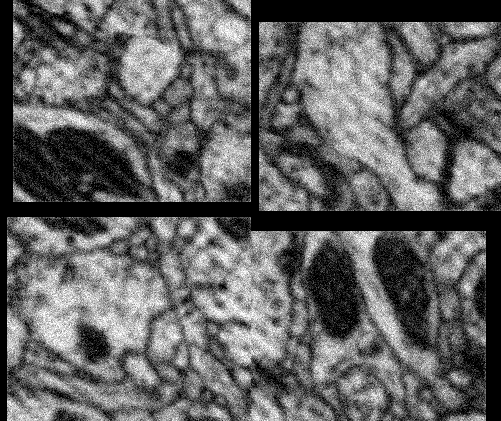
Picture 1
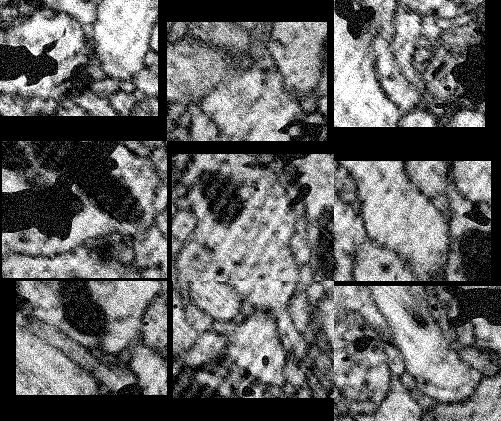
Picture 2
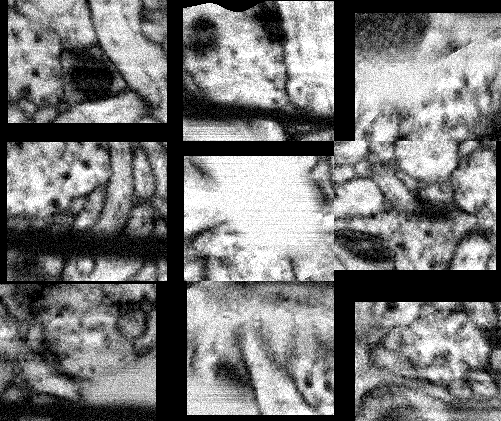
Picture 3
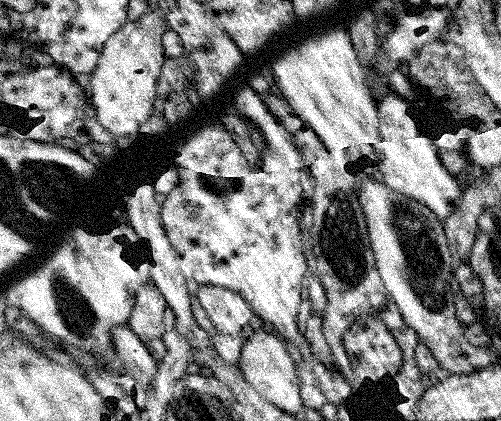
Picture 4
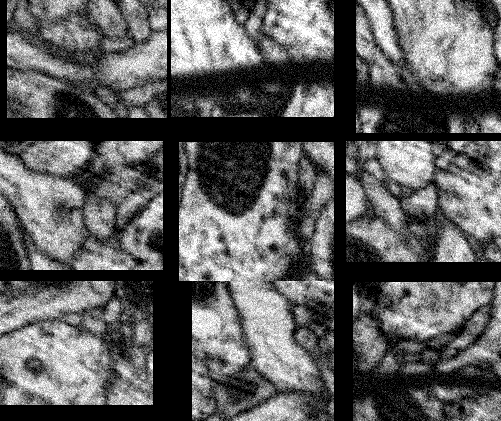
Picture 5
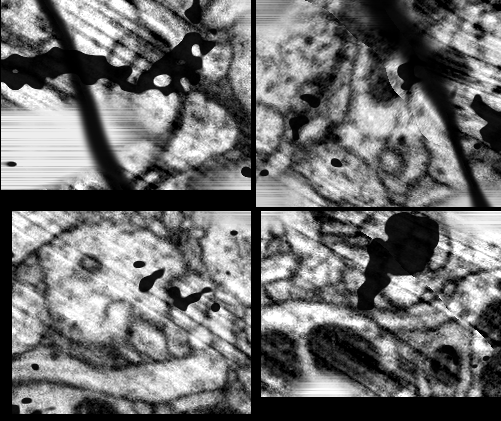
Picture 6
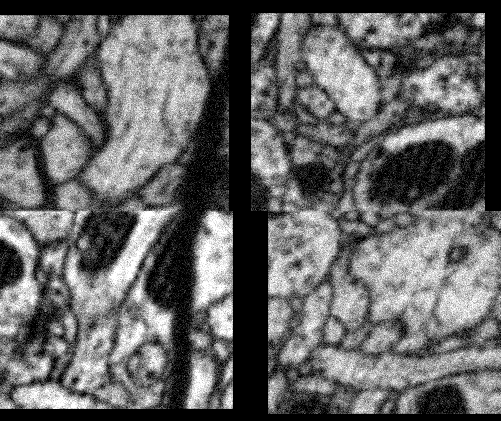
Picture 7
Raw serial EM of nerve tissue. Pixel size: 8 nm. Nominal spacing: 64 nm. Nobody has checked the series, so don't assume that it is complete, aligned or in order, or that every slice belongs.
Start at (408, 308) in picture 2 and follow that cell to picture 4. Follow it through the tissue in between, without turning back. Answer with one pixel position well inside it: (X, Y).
(408, 241)

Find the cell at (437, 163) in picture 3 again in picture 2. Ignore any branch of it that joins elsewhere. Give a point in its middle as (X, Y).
(220, 301)

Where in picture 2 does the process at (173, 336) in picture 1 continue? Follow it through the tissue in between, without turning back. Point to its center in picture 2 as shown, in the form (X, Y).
(157, 325)

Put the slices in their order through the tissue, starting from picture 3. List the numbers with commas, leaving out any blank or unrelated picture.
3, 5, 6, 7, 1, 4, 2

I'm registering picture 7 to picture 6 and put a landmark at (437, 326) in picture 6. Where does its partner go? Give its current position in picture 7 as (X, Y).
(327, 147)

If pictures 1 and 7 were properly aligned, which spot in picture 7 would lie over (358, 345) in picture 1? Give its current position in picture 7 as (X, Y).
(150, 312)

